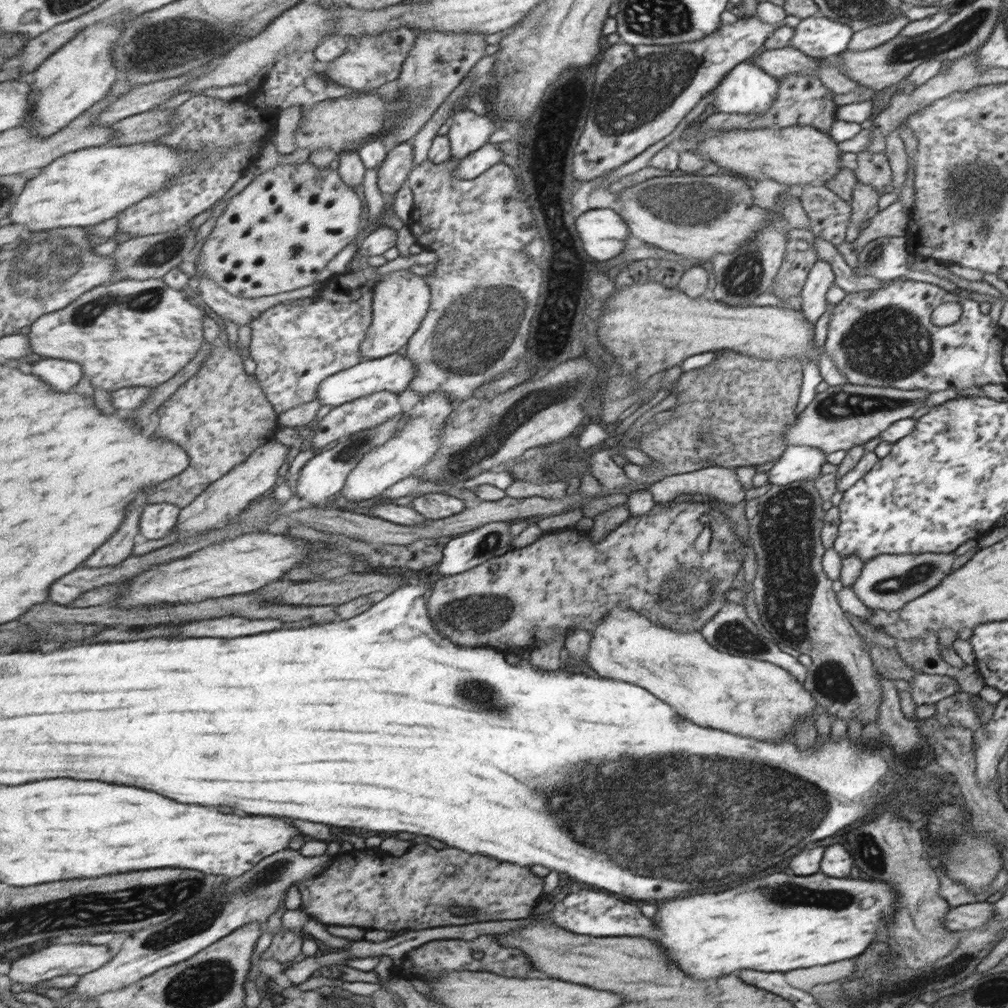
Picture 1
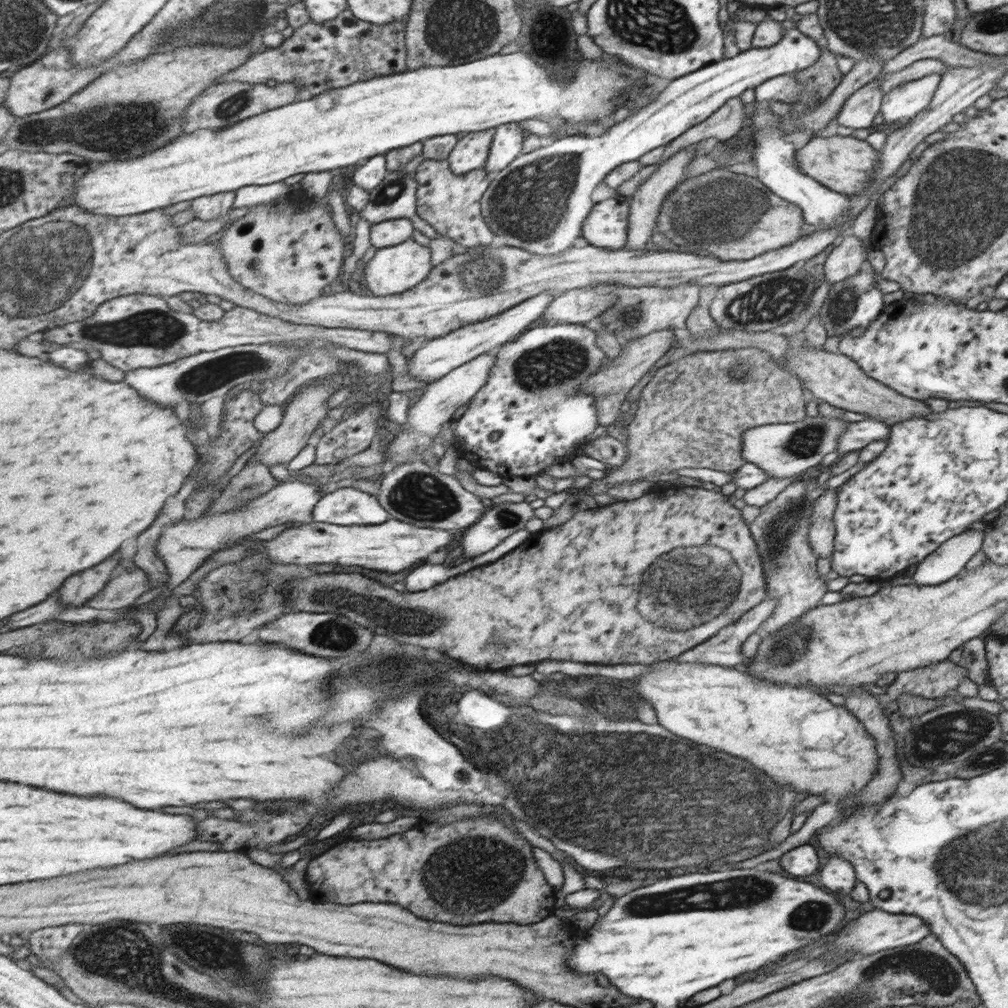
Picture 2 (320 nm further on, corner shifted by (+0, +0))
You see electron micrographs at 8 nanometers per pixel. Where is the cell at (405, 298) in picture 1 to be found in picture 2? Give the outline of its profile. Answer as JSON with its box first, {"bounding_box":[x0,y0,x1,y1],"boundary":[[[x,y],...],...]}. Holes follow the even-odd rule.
{"bounding_box":[364,238,434,296],"boundary":[[[412,238],[398,244],[376,250],[376,255],[364,268],[367,287],[373,295],[389,296],[404,293],[420,285],[434,270],[431,262],[431,248],[419,244]]]}

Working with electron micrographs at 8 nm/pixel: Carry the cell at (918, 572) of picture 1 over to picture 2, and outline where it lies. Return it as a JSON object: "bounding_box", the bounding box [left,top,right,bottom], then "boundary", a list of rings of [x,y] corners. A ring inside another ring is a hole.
{"bounding_box":[911,529,983,586],"boundary":[[[969,529],[964,533],[949,538],[924,560],[918,562],[911,577],[917,586],[940,585],[957,576],[965,562],[981,548],[983,532]]]}

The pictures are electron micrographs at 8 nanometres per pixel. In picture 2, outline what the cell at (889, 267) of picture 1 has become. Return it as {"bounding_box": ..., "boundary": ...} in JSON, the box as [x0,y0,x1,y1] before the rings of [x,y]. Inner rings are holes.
{"bounding_box":[818,264,884,338],"boundary":[[[867,264],[853,277],[842,280],[841,282],[831,283],[822,307],[818,311],[818,319],[825,329],[826,336],[837,336],[843,338],[852,328],[866,328],[866,326],[874,319],[884,307],[881,301],[883,293],[875,287],[875,279],[880,276],[875,273]]]}

